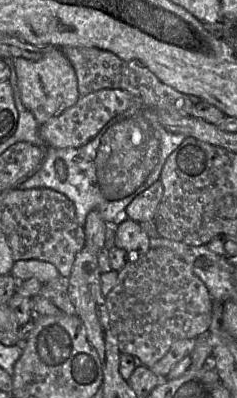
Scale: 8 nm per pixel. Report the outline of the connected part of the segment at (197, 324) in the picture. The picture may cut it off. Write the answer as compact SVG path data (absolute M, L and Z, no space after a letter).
M165 247L150 248L142 256L130 257L118 271L117 283L105 296L105 303L121 354L136 356L142 365L149 368L165 356L174 342L196 339L199 335L208 333L211 324L213 300L206 285L184 260Z

